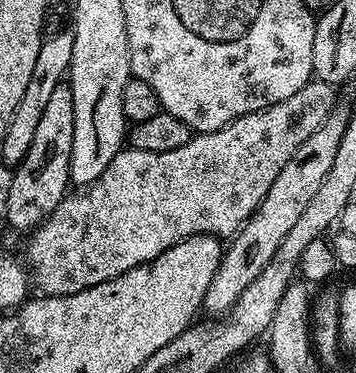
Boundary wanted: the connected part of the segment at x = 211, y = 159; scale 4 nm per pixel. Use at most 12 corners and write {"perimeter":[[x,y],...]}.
{"perimeter":[[336,84],[119,151],[30,232],[43,295],[234,236]]}

